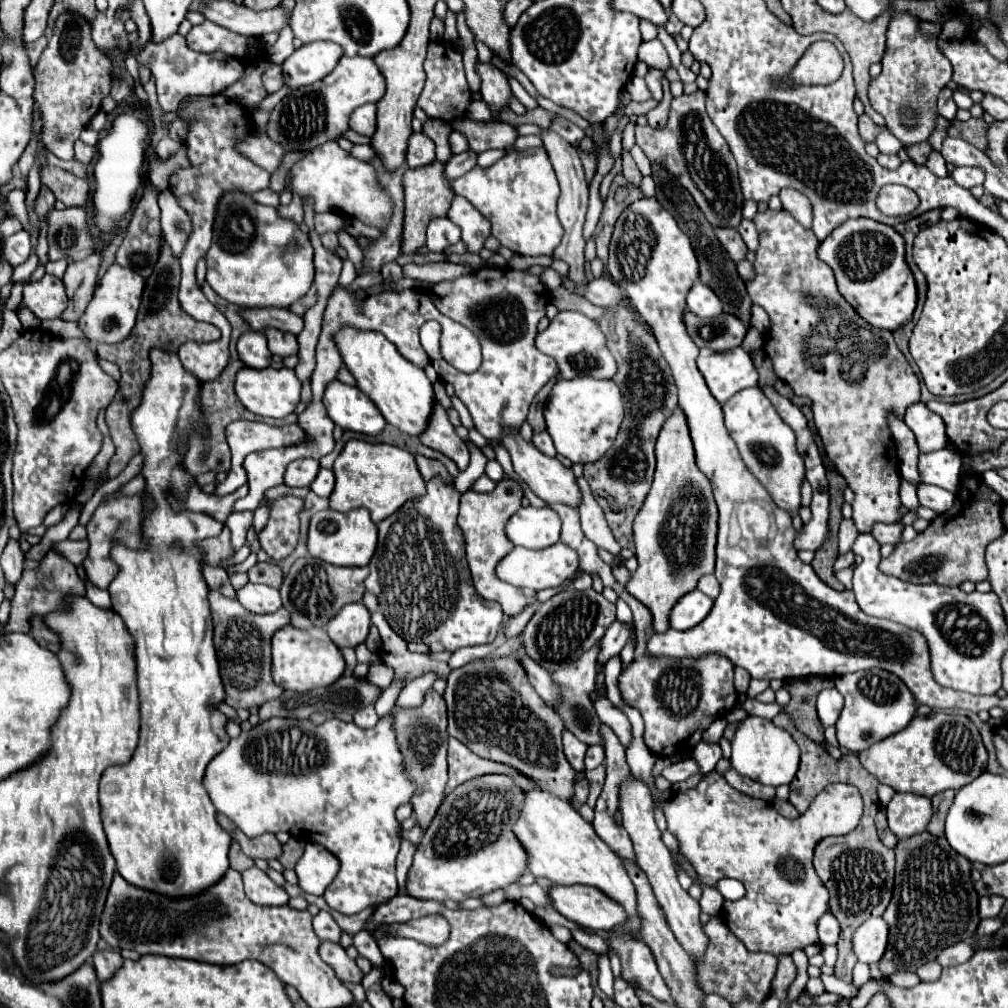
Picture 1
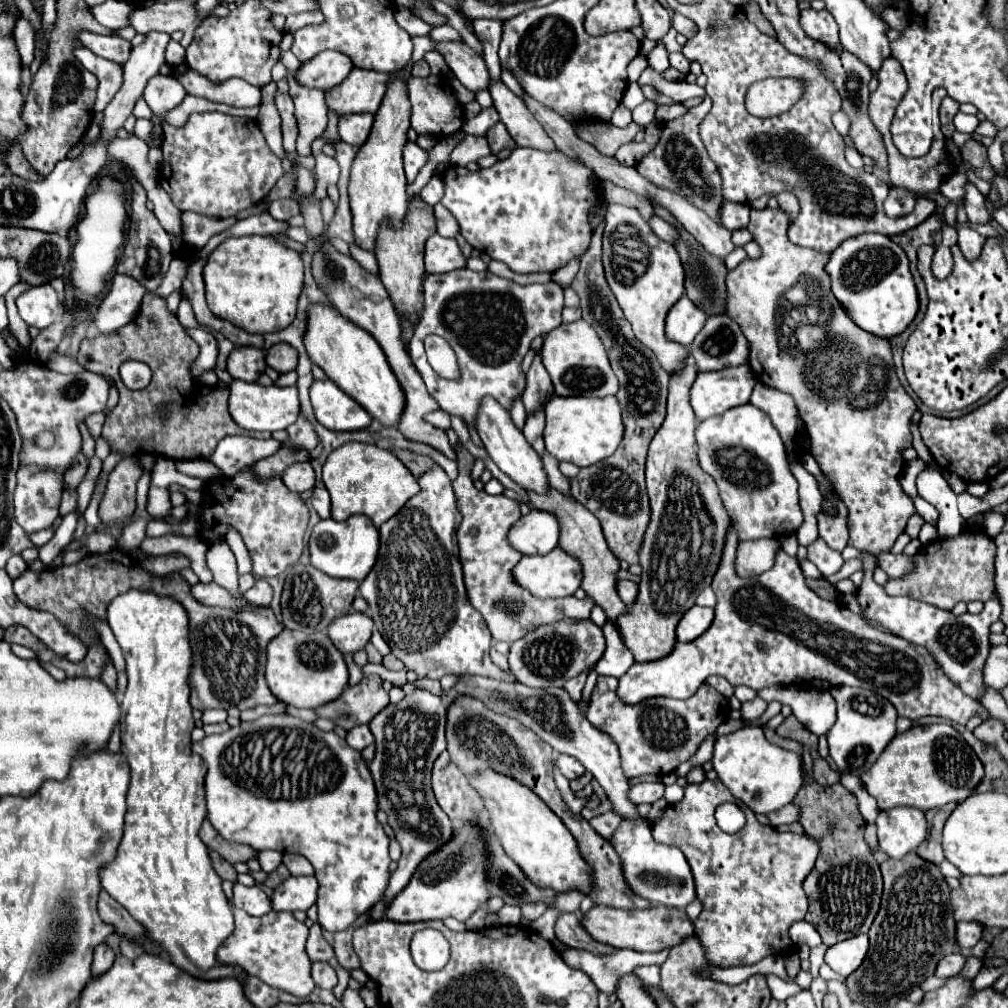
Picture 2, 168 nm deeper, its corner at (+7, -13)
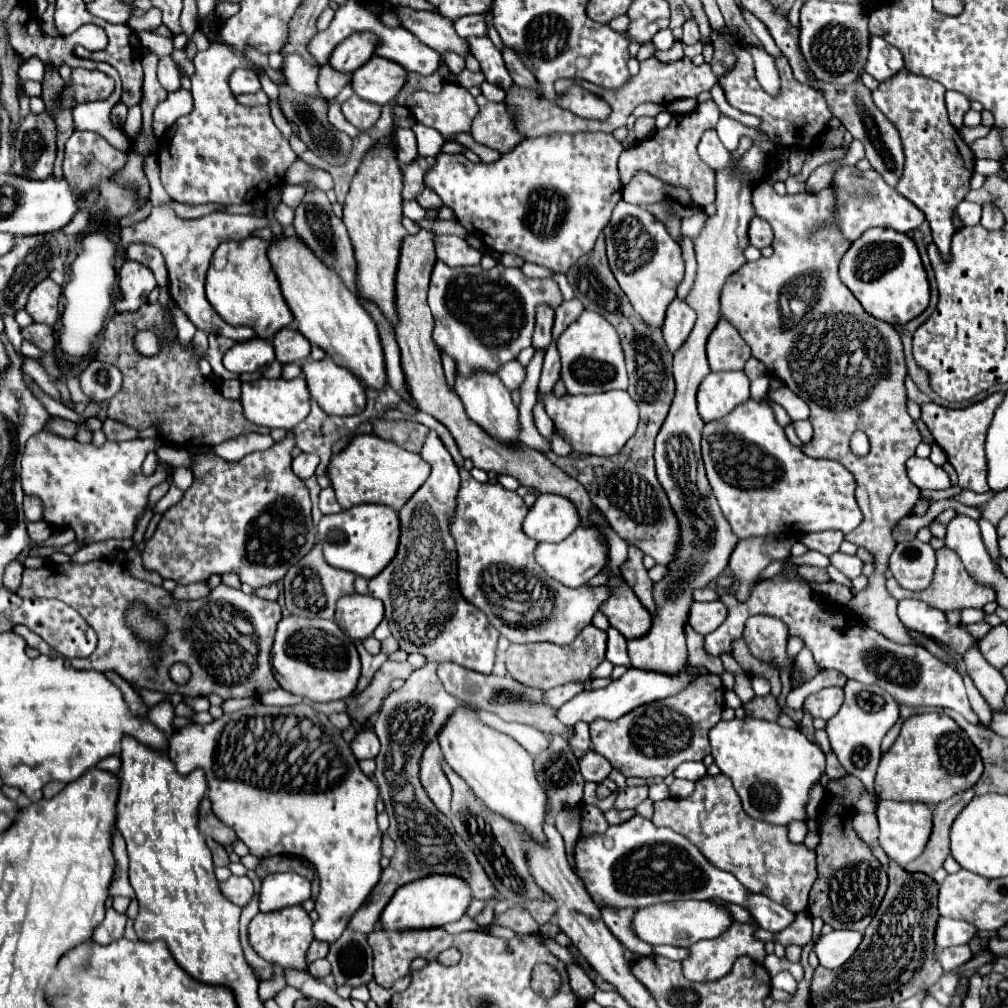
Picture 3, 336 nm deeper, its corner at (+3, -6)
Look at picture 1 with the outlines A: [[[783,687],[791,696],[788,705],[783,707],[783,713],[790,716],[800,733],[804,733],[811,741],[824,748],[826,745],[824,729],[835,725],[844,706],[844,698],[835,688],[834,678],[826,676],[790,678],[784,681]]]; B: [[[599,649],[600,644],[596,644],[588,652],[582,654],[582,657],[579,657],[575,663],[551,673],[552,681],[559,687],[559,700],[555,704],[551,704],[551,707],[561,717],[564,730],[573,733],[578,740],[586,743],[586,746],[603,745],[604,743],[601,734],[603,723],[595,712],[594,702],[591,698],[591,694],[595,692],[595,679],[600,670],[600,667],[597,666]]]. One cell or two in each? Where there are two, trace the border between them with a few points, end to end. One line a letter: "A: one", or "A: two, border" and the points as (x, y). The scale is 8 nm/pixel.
A: two, border (834, 686), (822, 688), (815, 697), (816, 715), (824, 728)
B: one

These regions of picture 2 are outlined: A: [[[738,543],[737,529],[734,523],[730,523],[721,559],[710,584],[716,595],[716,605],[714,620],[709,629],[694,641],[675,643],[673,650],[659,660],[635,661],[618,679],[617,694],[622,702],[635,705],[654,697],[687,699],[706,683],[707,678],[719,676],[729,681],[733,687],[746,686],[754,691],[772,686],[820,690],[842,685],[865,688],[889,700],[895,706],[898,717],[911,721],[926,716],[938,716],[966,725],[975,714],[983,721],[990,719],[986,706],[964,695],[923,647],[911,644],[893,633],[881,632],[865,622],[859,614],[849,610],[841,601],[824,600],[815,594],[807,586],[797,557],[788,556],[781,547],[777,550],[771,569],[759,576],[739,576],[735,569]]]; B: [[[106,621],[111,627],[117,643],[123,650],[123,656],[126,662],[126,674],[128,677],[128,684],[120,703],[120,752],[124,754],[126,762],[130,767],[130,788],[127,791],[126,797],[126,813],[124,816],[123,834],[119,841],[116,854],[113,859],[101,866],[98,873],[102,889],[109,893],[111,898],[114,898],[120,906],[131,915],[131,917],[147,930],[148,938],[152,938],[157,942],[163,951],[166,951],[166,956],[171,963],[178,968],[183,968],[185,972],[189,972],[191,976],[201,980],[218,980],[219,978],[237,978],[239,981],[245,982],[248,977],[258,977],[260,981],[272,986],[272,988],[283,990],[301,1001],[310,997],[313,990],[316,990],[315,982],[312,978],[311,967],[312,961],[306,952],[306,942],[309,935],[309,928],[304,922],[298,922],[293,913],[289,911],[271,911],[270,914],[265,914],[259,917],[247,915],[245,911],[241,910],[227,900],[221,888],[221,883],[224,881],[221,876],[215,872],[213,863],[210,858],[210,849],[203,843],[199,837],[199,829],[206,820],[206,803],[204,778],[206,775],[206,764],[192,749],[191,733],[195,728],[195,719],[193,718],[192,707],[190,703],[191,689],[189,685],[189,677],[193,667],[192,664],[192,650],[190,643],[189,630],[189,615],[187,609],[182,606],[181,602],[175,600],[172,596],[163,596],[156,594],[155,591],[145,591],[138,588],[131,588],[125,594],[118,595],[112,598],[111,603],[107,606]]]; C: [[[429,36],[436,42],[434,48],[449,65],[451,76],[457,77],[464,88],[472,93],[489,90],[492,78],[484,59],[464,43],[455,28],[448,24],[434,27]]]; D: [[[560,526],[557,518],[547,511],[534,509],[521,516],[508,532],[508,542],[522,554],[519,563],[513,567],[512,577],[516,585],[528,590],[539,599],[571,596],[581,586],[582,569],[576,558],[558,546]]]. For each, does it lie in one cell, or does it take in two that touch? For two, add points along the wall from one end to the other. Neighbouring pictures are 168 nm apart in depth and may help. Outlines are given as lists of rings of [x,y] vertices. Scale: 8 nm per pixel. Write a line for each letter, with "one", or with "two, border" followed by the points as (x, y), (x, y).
A: one
B: two, border (232, 905), (232, 932), (218, 946), (215, 959), (222, 965), (239, 968), (247, 977)
C: two, border (436, 43), (441, 40), (464, 43)
D: two, border (557, 546), (544, 554), (522, 555)

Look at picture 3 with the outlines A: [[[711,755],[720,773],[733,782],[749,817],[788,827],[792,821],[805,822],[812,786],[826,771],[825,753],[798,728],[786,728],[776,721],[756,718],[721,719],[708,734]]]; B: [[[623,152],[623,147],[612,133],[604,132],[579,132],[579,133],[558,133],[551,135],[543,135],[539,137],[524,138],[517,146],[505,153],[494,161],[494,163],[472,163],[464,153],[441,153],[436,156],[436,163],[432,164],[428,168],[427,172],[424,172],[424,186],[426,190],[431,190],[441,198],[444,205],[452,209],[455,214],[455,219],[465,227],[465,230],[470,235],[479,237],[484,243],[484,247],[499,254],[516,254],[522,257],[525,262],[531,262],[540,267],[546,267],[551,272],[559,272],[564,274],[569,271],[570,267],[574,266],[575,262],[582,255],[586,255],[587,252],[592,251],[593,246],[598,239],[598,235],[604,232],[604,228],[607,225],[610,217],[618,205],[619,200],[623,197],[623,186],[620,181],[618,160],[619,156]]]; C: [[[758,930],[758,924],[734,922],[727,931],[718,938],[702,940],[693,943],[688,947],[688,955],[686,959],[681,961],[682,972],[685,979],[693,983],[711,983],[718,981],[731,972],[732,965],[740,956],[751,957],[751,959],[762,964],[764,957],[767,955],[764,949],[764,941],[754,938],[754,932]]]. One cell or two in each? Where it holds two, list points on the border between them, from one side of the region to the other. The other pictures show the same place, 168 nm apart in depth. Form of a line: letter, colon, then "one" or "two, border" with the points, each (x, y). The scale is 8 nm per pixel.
A: one
B: one
C: one

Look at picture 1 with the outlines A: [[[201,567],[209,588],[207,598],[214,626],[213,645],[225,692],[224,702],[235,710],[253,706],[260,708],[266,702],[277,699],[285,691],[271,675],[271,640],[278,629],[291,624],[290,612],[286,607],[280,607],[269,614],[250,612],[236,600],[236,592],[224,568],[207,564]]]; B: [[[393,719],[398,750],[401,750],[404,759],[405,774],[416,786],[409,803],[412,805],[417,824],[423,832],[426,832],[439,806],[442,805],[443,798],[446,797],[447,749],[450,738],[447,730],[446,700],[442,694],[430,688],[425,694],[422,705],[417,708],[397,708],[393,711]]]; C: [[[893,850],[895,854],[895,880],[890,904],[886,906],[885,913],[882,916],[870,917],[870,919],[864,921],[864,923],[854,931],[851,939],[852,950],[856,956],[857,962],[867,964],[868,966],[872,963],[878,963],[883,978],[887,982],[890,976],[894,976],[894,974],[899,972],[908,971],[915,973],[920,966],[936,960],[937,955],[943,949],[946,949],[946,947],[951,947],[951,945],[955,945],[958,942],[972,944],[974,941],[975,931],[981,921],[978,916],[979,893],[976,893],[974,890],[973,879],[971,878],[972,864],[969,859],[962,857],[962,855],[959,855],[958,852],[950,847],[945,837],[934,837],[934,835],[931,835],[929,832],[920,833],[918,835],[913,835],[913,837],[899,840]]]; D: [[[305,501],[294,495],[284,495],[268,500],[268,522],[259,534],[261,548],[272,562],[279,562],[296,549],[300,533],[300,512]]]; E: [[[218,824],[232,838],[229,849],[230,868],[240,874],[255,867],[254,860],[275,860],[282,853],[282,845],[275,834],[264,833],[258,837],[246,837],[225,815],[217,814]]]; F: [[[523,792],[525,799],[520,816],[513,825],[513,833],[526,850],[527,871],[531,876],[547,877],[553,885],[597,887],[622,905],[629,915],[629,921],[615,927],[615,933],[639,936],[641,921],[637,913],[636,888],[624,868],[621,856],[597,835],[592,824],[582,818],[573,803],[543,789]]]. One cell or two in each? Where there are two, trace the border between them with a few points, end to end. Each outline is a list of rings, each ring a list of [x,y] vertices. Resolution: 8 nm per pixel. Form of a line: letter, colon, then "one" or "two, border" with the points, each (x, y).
A: two, border (209, 589), (213, 588), (235, 600)
B: one
C: two, border (882, 916), (881, 918), (888, 926), (888, 939), (885, 950), (878, 962)
D: one
E: two, border (232, 840), (241, 850), (253, 860)
F: one

